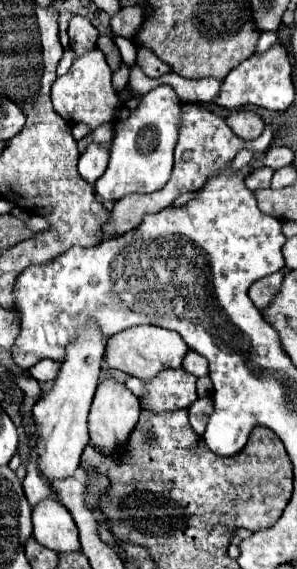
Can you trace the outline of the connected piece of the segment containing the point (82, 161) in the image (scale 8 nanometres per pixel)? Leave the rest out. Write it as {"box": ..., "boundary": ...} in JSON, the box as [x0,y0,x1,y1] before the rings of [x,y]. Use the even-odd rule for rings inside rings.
{"box":[79,144,109,184],"boundary":[[[91,144],[85,154],[81,154],[79,158],[79,174],[85,182],[89,184],[95,184],[101,174],[105,172],[107,168],[107,162],[109,162],[109,148],[103,148],[103,146],[95,146]]]}

